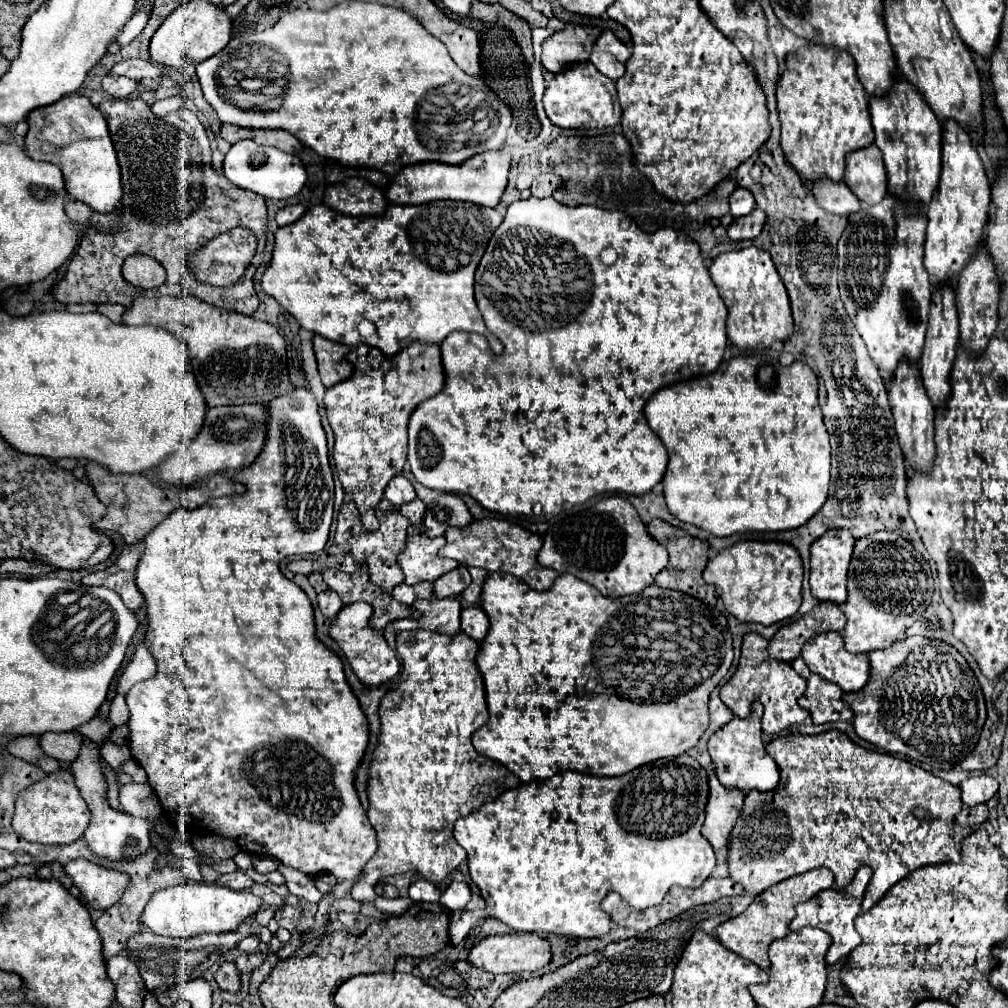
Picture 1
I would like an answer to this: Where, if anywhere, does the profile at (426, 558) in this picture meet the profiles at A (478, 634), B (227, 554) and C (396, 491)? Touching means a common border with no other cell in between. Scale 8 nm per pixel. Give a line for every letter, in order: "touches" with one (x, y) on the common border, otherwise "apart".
A: apart
B: apart
C: touches (406, 502)

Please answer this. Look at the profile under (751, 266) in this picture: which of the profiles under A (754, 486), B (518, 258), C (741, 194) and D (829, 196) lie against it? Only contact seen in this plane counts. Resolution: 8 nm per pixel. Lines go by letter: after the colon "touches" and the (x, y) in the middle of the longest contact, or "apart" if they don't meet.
A: touches (752, 351)
B: touches (722, 301)
C: apart
D: apart

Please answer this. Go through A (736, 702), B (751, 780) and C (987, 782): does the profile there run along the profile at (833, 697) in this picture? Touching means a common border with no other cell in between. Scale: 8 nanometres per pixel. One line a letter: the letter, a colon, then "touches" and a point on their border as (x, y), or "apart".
A: touches (800, 696)
B: apart
C: apart

